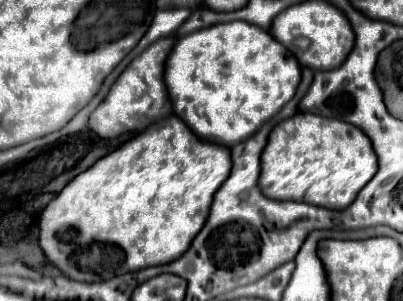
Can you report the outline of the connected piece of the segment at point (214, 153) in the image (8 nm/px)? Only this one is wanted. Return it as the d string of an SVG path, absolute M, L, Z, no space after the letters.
M176 115L164 117L76 175L44 207L40 215L38 245L62 275L86 283L106 281L130 271L172 263L186 253L196 233L204 227L212 205L212 193L224 183L230 167L232 159L228 157L228 149L200 141Z

